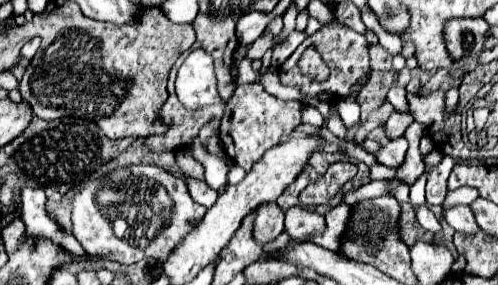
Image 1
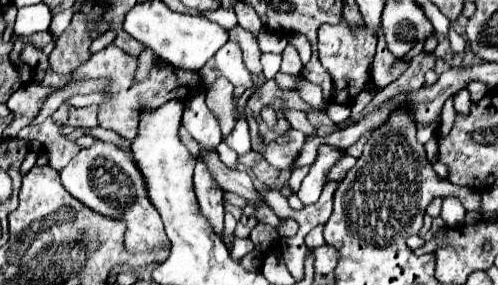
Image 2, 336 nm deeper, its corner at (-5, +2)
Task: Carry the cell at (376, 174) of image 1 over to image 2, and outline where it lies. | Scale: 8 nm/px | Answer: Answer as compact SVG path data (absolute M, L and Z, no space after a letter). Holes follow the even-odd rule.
M317 226L317 228L313 228L313 230L307 234L307 238L305 238L305 244L307 244L309 248L323 246L323 244L325 244L325 240L323 240L323 226Z

